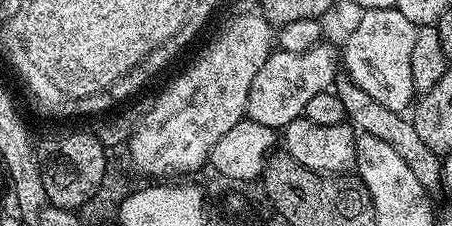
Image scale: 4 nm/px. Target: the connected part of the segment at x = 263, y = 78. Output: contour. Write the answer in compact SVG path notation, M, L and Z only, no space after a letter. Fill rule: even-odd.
M326 42L313 45L301 54L289 54L282 50L272 51L271 57L257 70L253 86L247 95L246 119L261 122L276 130L286 128L289 122L303 116L305 106L309 106L316 94L328 91L334 85L337 75L337 52Z

